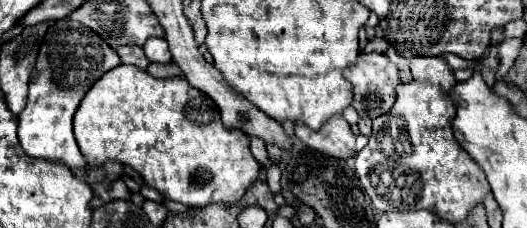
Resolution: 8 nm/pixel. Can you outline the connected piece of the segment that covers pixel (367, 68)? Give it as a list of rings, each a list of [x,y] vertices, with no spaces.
[[[361,52],[353,66],[349,66],[345,72],[345,78],[353,84],[353,108],[359,112],[359,116],[377,118],[381,114],[387,114],[395,104],[395,88],[401,84],[401,76],[397,66],[381,52]]]

